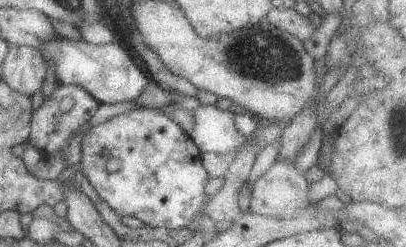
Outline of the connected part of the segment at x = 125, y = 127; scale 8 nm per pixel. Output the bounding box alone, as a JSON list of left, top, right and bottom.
[80,108,208,230]

